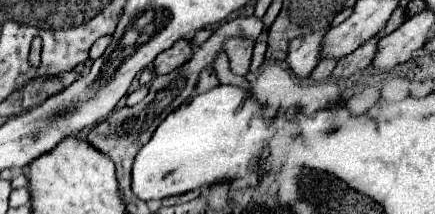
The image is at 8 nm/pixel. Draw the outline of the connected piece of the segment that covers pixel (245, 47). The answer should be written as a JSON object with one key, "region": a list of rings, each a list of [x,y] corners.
{"region":[[[228,41],[226,43],[226,55],[230,59],[230,69],[236,75],[246,75],[250,67],[254,41]]]}

